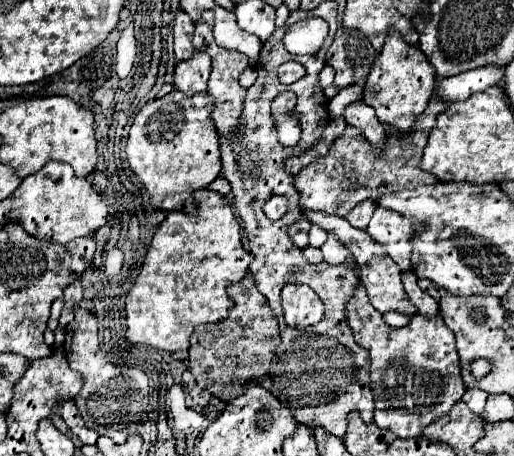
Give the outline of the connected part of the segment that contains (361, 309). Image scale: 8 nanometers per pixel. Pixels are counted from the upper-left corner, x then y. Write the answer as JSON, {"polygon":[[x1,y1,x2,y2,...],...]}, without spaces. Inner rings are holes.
{"polygon":[[363,286,355,290,355,298,347,304,347,316,355,342,371,354,375,424,395,432,395,436,403,440,423,436,423,430,445,416,465,394,459,374,459,354,451,330,447,330,441,316,427,318,421,314,415,314,403,328,391,328,383,322,381,312,369,304],[397,360,403,360,405,364,395,364]]}

